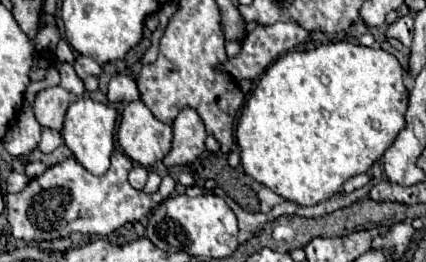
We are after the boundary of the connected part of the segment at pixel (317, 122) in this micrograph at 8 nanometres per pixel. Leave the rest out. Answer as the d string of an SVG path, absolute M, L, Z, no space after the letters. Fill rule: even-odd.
M352 42L320 44L312 50L292 50L280 56L260 78L236 126L242 168L256 182L300 206L314 206L342 190L342 184L382 158L404 126L408 90L400 62L382 48Z

